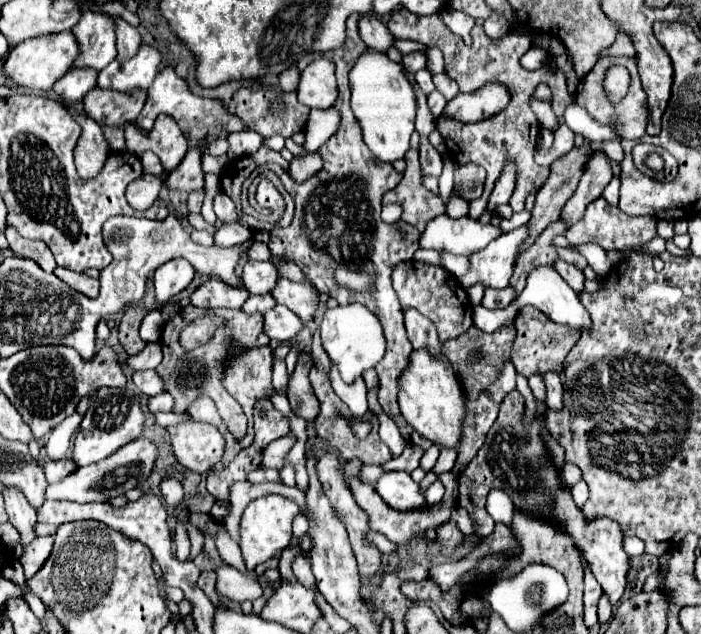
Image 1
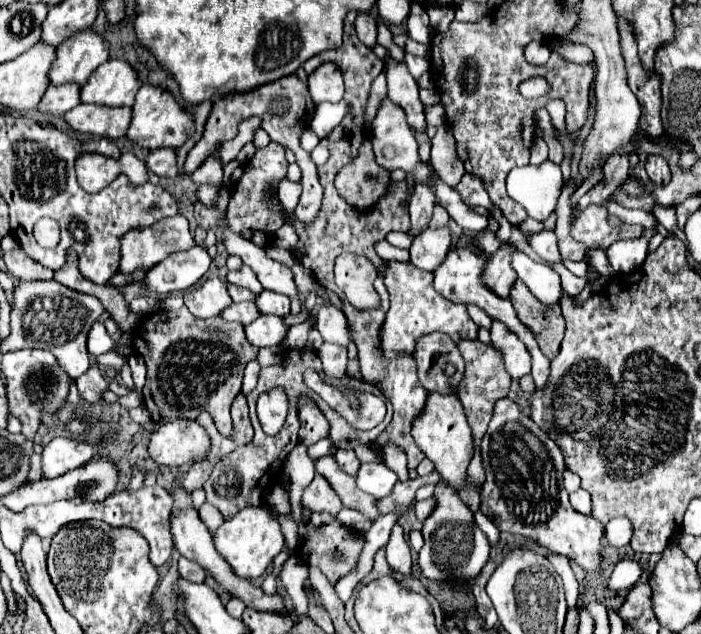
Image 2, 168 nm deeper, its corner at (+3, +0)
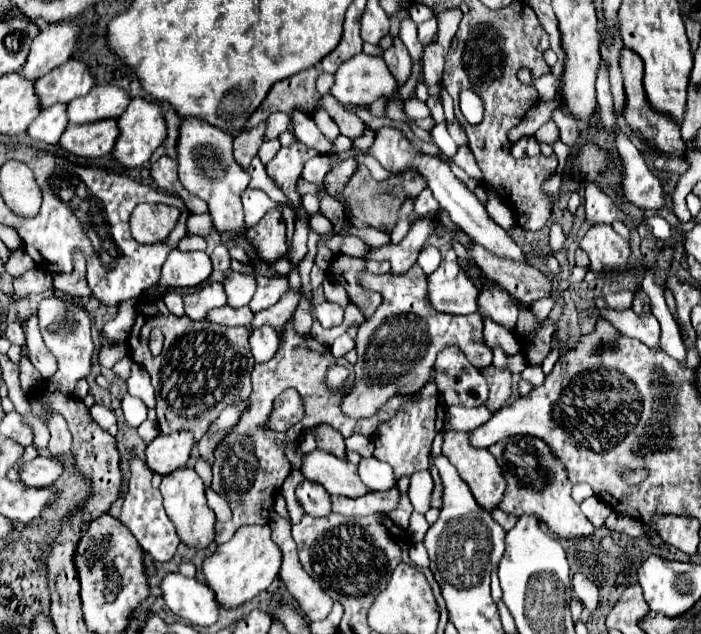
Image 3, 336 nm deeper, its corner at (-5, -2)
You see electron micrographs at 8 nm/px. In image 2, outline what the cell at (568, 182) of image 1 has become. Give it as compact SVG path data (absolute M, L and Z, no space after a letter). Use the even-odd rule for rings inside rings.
M506 242L506 246L502 246L502 250L498 250L498 254L494 254L482 272L482 284L492 290L498 298L508 298L510 286L514 284L514 280L518 278L510 266L510 250L516 250L510 242Z

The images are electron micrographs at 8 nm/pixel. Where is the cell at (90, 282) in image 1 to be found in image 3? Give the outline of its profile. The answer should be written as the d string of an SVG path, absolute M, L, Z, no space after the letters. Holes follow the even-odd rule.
M80 252L74 254L74 270L70 274L54 274L54 286L68 296L88 298L90 288L86 284L86 260Z

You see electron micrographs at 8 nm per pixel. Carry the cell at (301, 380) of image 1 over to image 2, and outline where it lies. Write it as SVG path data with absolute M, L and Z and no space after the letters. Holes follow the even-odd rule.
M302 402L302 406L298 406L298 416L300 416L300 442L304 446L316 444L318 440L328 436L328 422L324 418L324 414L318 410L318 406L314 406L314 402Z

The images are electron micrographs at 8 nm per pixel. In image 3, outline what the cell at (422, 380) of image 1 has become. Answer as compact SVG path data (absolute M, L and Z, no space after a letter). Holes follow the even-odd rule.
M446 430L444 432L444 444L442 444L442 454L450 460L450 464L456 466L460 478L468 484L470 492L474 494L476 502L486 508L492 510L498 506L498 502L502 500L504 488L506 488L506 480L502 476L502 470L498 468L494 456L486 450L486 448L474 448L470 444L470 434L468 432L454 432L454 430Z

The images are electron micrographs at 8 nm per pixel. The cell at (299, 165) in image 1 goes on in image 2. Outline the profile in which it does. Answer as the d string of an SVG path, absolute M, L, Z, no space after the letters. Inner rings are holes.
M286 178L280 182L280 186L278 186L278 198L280 198L282 206L288 212L296 210L296 204L298 204L298 198L300 198L300 190L302 190L302 184L294 184L294 182L286 180Z

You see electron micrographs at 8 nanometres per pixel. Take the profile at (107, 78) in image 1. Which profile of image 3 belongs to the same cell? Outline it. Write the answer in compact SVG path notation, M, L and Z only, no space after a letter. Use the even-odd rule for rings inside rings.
M94 86L86 96L76 98L68 104L68 120L72 124L86 124L104 118L122 116L128 108L130 96L122 88L108 86Z

